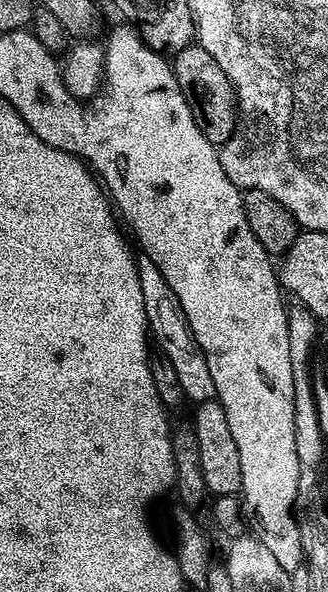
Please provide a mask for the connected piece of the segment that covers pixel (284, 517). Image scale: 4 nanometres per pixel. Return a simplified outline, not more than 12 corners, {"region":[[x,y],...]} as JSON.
{"region":[[115,27],[77,138],[179,296],[252,533],[303,566],[289,312],[170,59]]}

